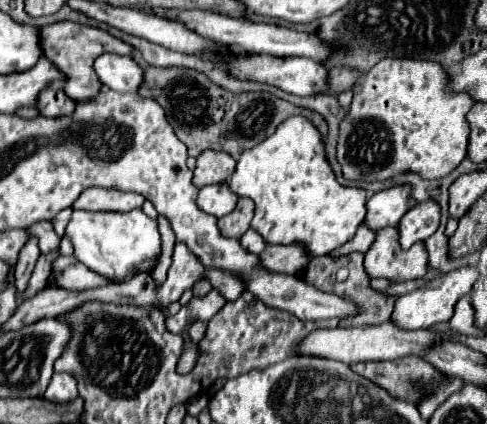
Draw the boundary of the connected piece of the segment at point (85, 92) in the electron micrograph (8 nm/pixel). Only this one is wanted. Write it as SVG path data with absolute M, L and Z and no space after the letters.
M59 21L53 25L41 27L39 41L41 41L41 49L45 51L45 55L67 75L67 83L63 85L63 91L75 101L89 101L103 87L93 71L93 61L97 55L101 55L101 53L123 53L123 55L131 55L131 57L137 55L137 51L129 49L129 45L125 45L125 41L113 37L111 33L97 29L97 27L71 23L71 21Z

